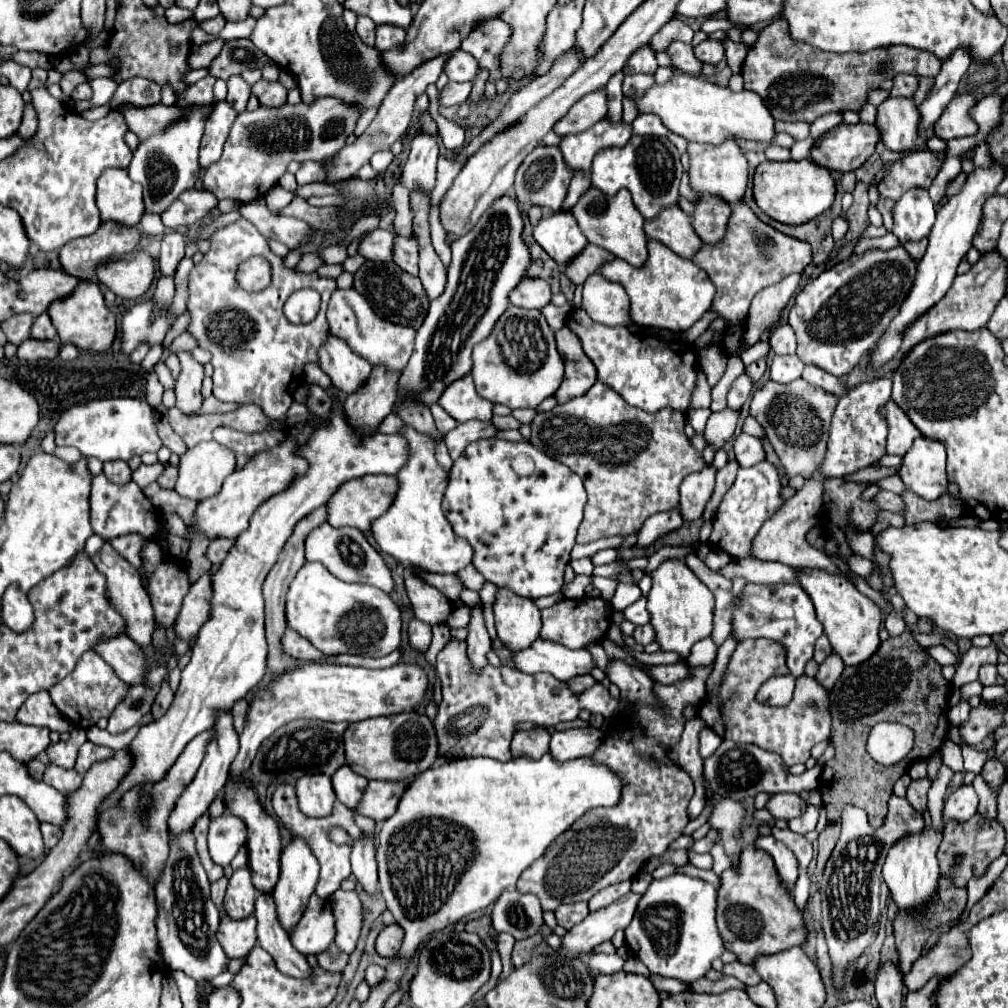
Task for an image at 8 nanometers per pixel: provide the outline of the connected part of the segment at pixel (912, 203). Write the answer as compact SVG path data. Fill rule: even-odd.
M914 187L894 203L892 233L898 235L902 243L920 241L922 237L930 235L930 229L934 225L934 215L936 209L928 195L928 189Z

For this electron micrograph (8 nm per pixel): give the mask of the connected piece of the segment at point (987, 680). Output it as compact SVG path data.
M982 665L980 667L980 681L984 685L1004 685L1004 679L998 675L996 665Z

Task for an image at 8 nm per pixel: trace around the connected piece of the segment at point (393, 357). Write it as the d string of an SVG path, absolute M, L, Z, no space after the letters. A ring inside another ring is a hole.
M354 287L336 289L332 293L330 303L328 303L328 323L330 323L330 333L346 339L352 351L358 351L358 355L366 357L372 365L384 365L392 371L402 371L412 355L416 329L380 319L372 311L368 301L358 291L354 291Z

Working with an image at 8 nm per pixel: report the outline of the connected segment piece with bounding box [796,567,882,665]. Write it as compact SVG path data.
M800 567L796 571L800 587L810 595L816 609L816 617L824 625L824 633L832 643L832 651L844 661L844 665L858 665L870 659L880 645L878 639L878 629L882 623L880 607L866 595L862 595L844 575L834 575L824 569L810 567Z

